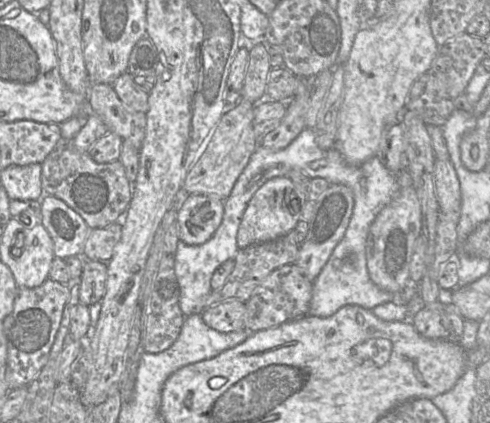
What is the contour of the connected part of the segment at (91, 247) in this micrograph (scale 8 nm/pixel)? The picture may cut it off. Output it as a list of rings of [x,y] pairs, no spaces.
[[[122,219],[103,228],[91,229],[86,239],[82,257],[107,263],[122,235]]]

